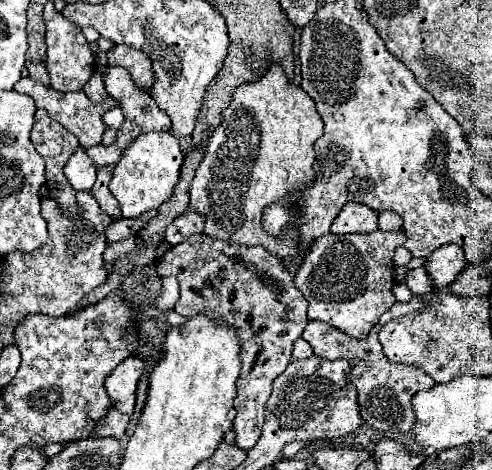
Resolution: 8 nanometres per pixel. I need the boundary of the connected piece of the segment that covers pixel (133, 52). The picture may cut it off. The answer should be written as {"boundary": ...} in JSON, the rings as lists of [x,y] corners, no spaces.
{"boundary":[[[116,44],[108,50],[108,66],[124,66],[130,72],[134,84],[142,90],[148,90],[154,80],[148,54],[128,44]]]}

